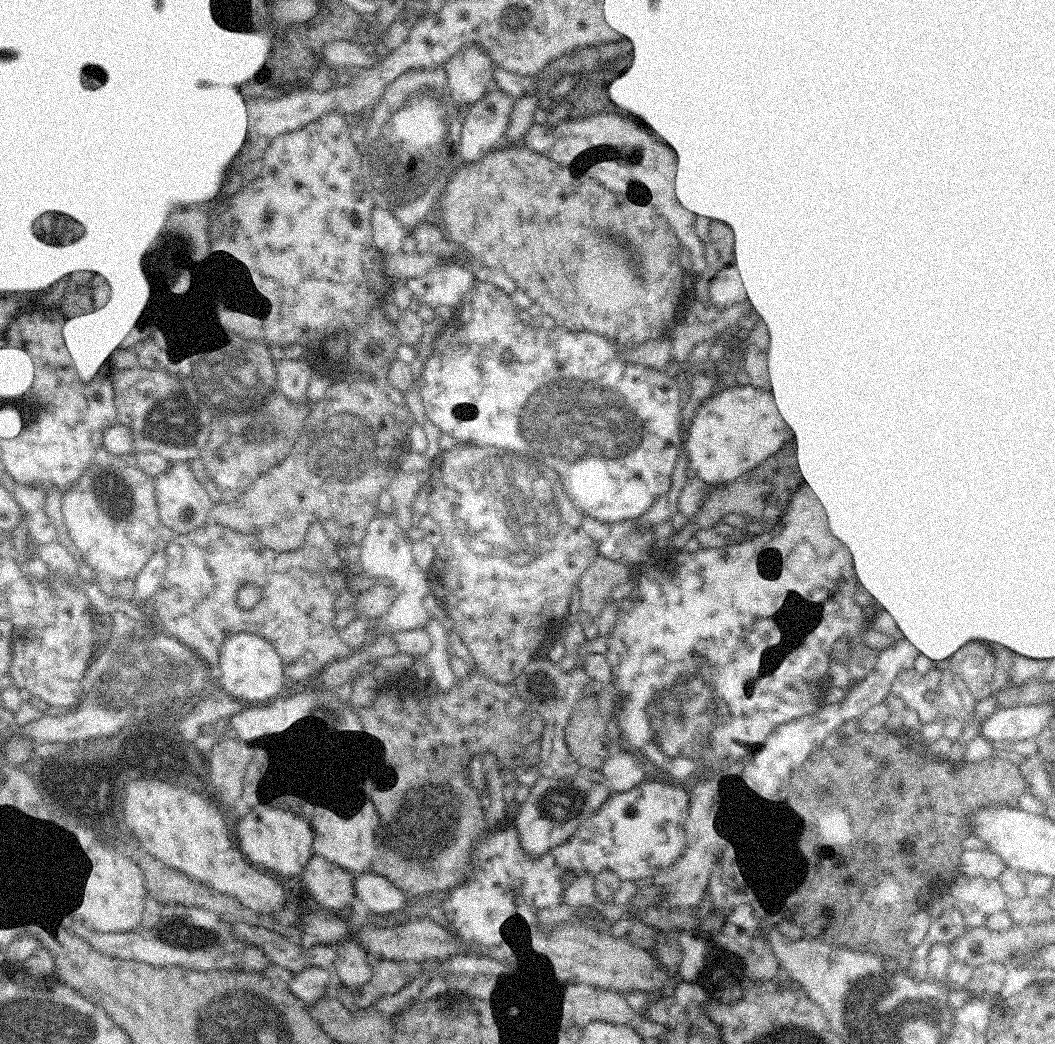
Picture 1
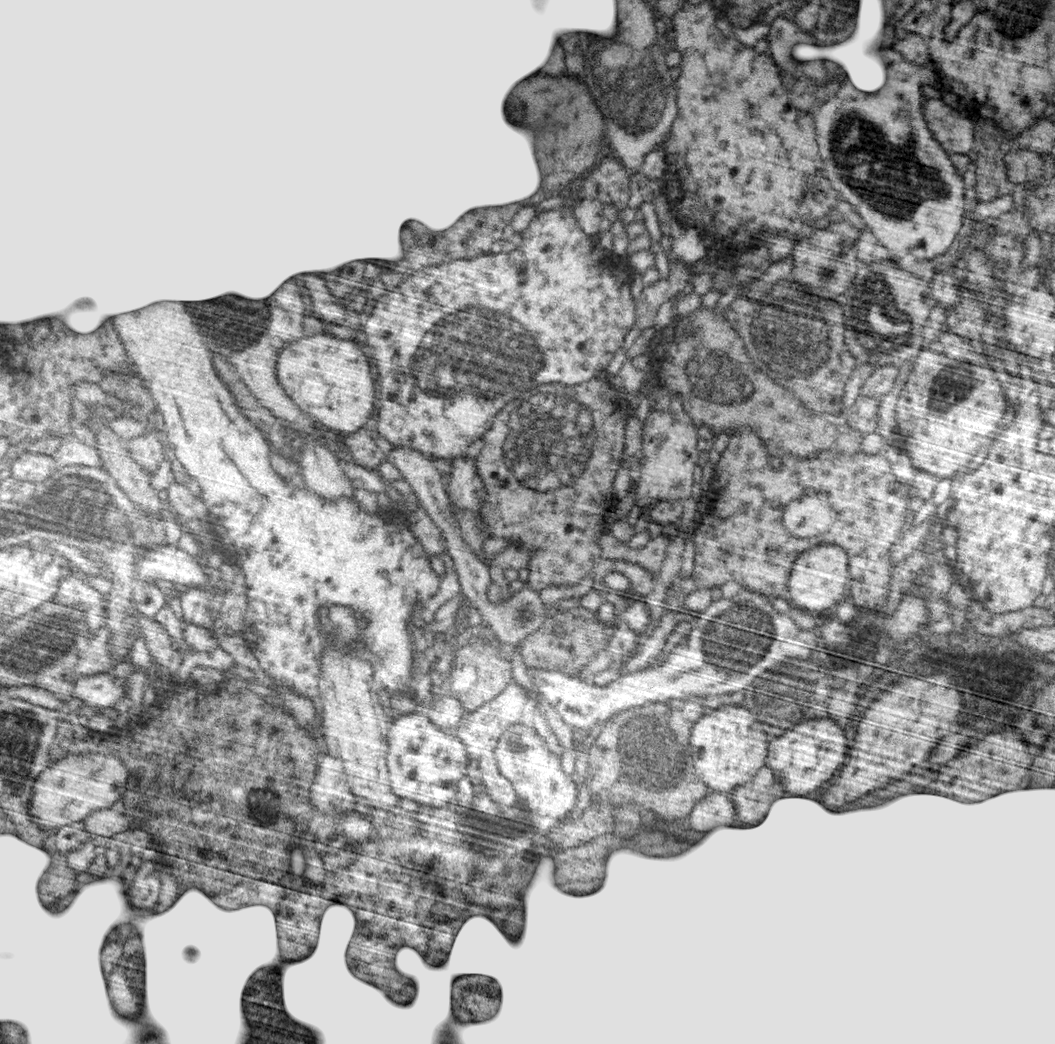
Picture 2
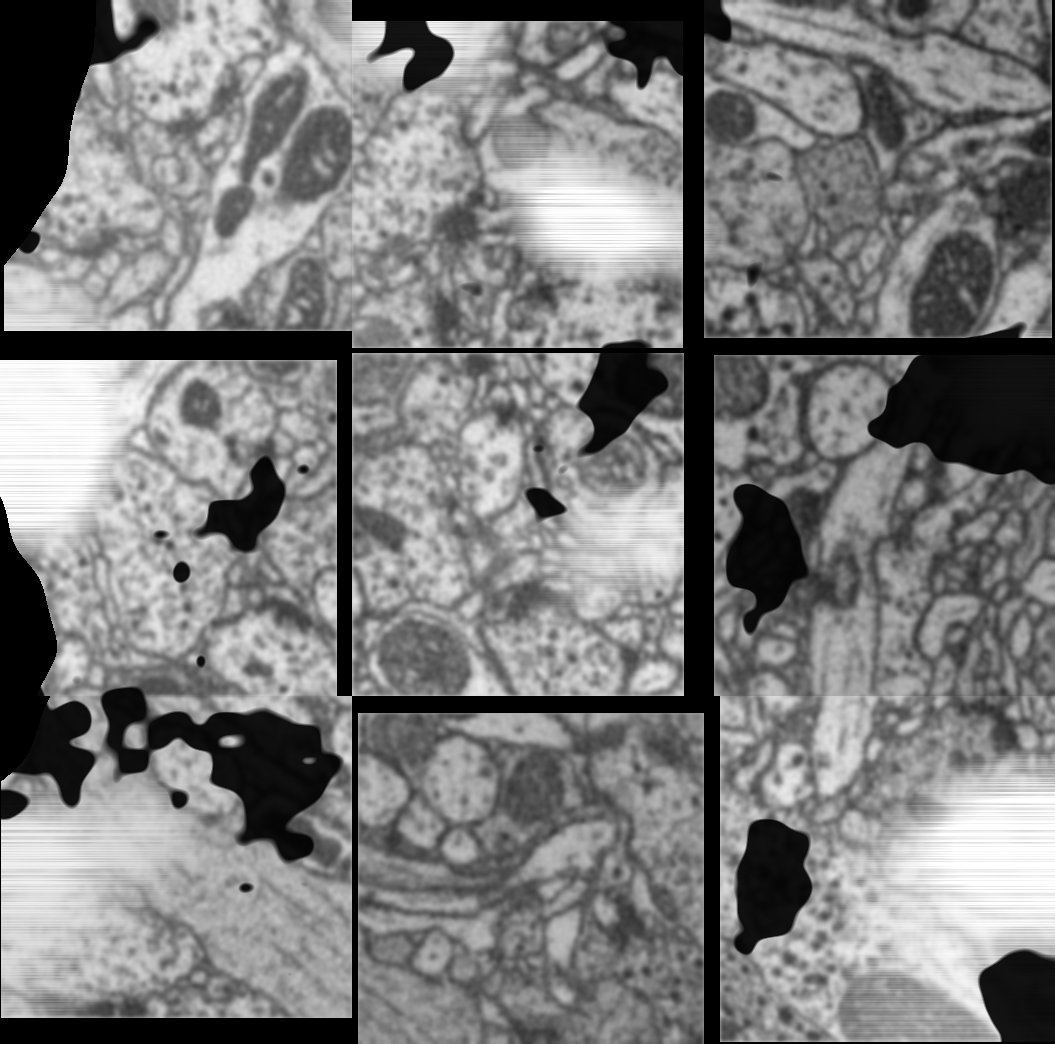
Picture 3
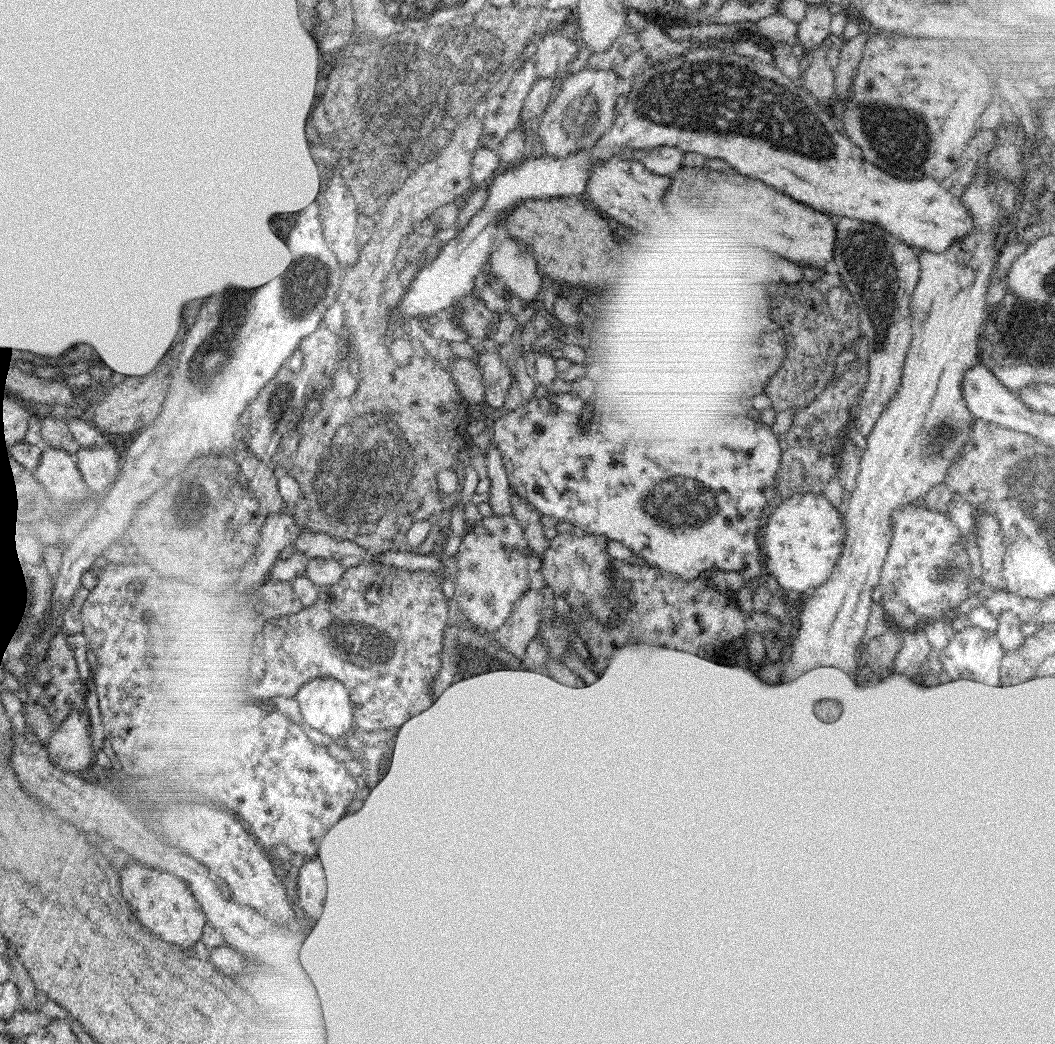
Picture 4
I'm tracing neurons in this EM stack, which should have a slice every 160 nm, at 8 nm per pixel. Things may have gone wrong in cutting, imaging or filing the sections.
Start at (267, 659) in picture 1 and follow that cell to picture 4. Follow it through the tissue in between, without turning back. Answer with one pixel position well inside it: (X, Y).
(326, 704)

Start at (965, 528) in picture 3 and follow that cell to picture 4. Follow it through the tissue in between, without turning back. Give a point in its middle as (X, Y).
(915, 648)

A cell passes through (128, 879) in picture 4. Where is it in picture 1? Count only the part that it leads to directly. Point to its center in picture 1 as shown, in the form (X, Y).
(108, 892)

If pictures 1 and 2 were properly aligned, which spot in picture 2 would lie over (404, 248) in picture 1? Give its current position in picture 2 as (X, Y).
(637, 172)

